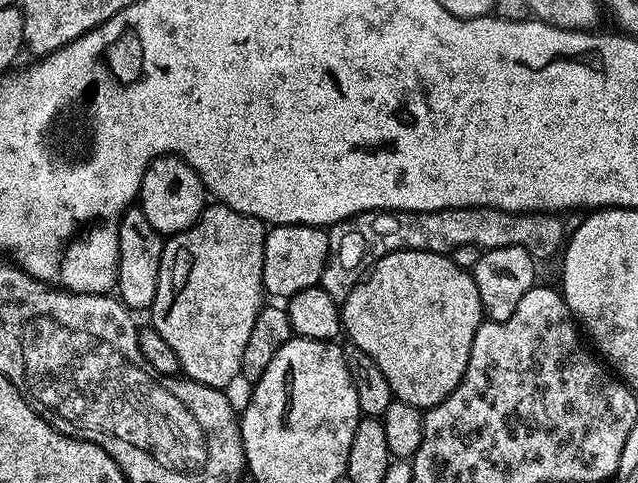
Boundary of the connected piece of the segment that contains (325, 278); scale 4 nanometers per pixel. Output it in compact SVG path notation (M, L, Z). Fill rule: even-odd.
M468 206L458 210L411 210L408 212L370 210L368 214L357 214L353 218L344 218L343 221L335 222L328 227L329 259L319 284L325 289L327 296L331 296L331 300L335 300L338 304L345 302L347 296L351 296L351 288L355 288L355 284L368 274L370 268L383 256L396 250L422 250L423 252L452 255L453 250L463 248L463 244L476 246L482 252L495 248L518 246L527 248L527 252L535 260L549 258L556 250L558 253L562 249L567 238L567 229L565 230L564 224L557 218L560 217L553 212L512 214L490 206Z

